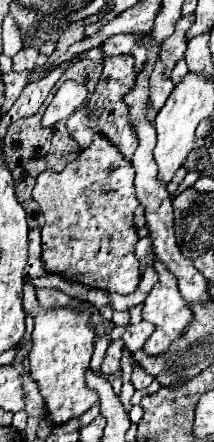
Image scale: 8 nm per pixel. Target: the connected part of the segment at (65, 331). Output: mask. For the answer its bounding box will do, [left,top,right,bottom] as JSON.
[24,283,98,425]

